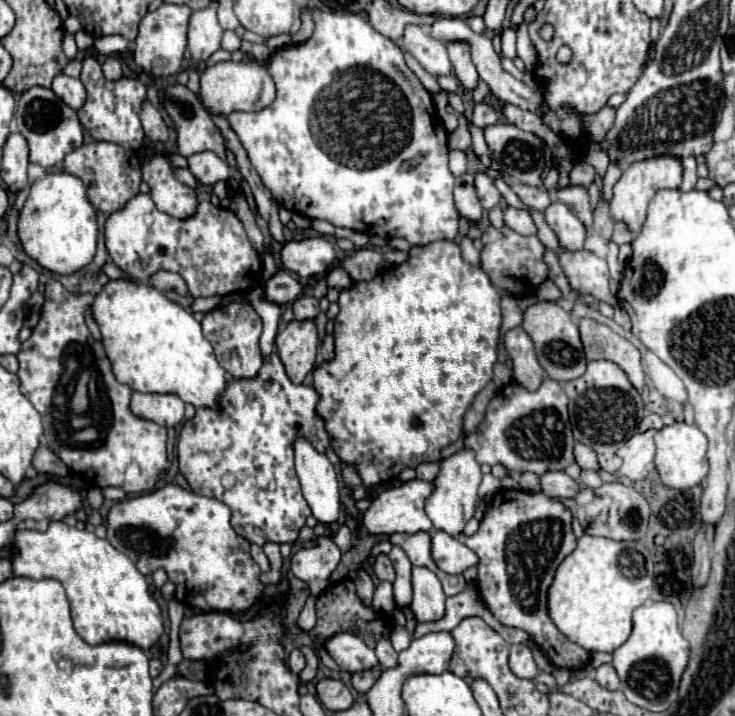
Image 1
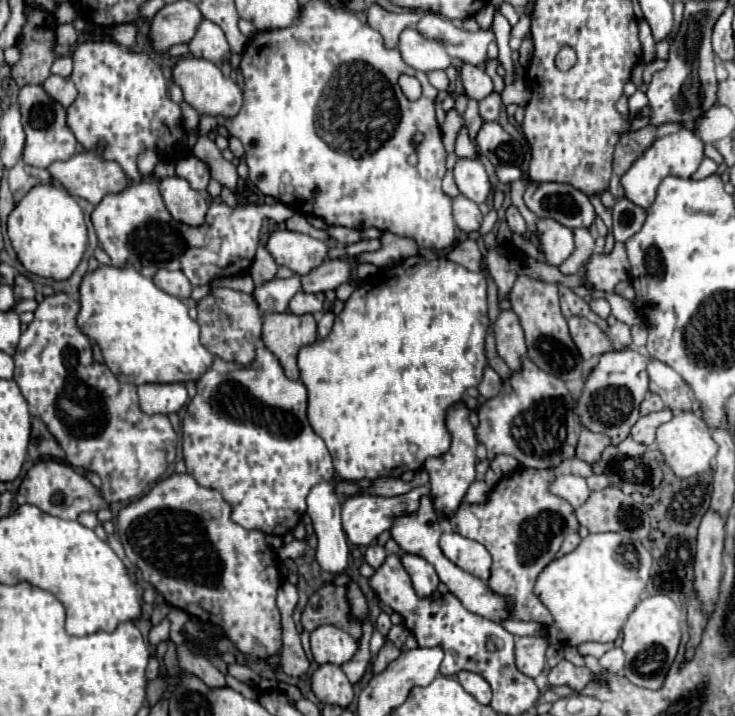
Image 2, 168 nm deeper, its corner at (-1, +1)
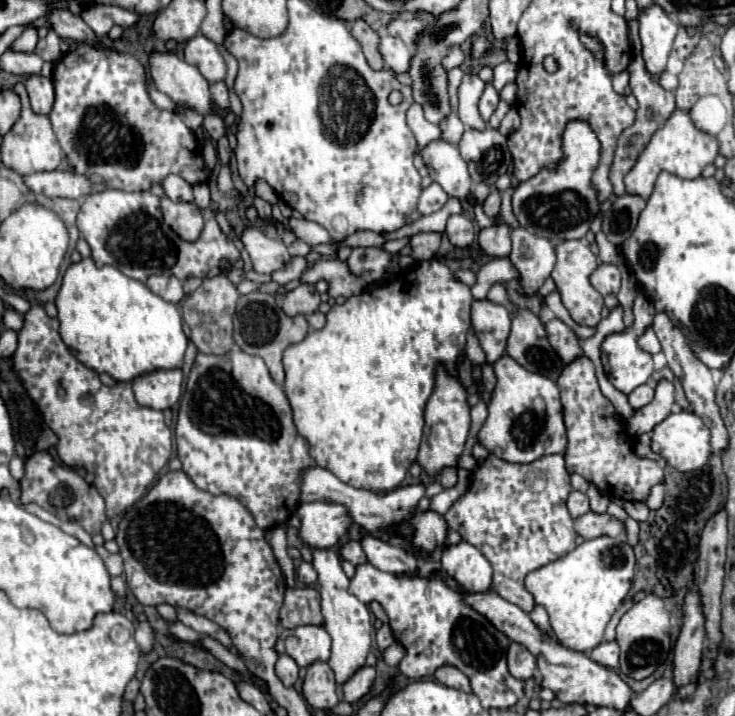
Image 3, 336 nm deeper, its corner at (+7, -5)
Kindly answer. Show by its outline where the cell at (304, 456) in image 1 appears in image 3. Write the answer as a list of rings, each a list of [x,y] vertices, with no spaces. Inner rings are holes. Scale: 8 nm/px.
[[[314,548],[312,550],[312,566],[318,572],[318,584],[322,594],[322,614],[324,614],[324,628],[332,636],[332,656],[328,660],[330,668],[336,674],[336,682],[342,684],[342,680],[348,680],[362,664],[366,664],[366,654],[370,650],[370,610],[364,602],[360,602],[354,594],[350,594],[346,578],[342,570],[342,562],[338,552],[326,548]]]

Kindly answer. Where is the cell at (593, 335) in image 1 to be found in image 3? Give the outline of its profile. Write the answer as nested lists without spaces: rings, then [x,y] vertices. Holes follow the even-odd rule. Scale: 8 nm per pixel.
[[[554,318],[550,322],[546,322],[546,332],[550,336],[550,344],[552,348],[558,352],[558,356],[562,358],[564,364],[574,362],[578,356],[582,356],[582,346],[580,346],[580,338],[574,334],[572,328],[568,328],[562,320]]]

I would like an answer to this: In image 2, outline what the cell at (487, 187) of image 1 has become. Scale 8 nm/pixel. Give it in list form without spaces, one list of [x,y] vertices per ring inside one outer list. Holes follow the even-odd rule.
[[[458,158],[454,166],[454,182],[462,196],[474,200],[476,204],[486,202],[492,192],[492,184],[488,180],[488,172],[484,164],[476,158]]]

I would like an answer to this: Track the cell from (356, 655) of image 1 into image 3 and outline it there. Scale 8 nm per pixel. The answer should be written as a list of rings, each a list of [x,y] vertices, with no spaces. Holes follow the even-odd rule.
[[[302,626],[282,630],[275,648],[279,654],[292,656],[298,666],[310,666],[314,662],[328,662],[330,640],[324,626]]]

